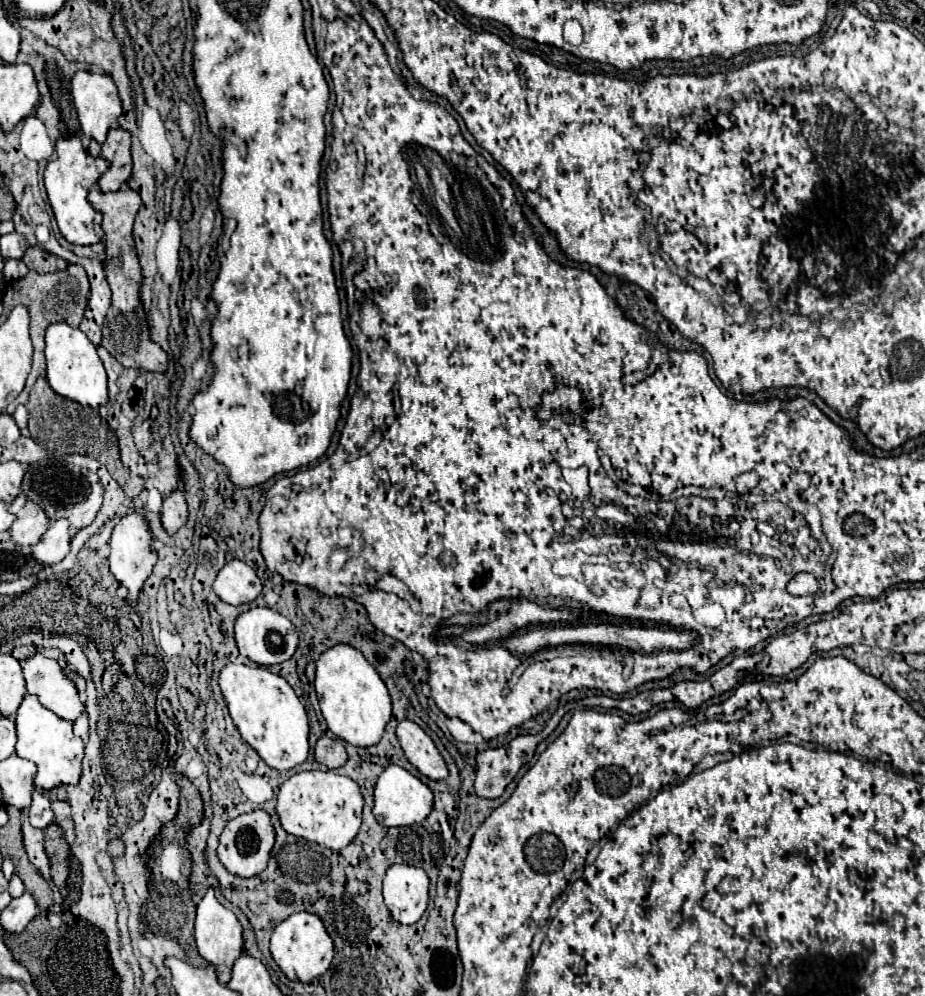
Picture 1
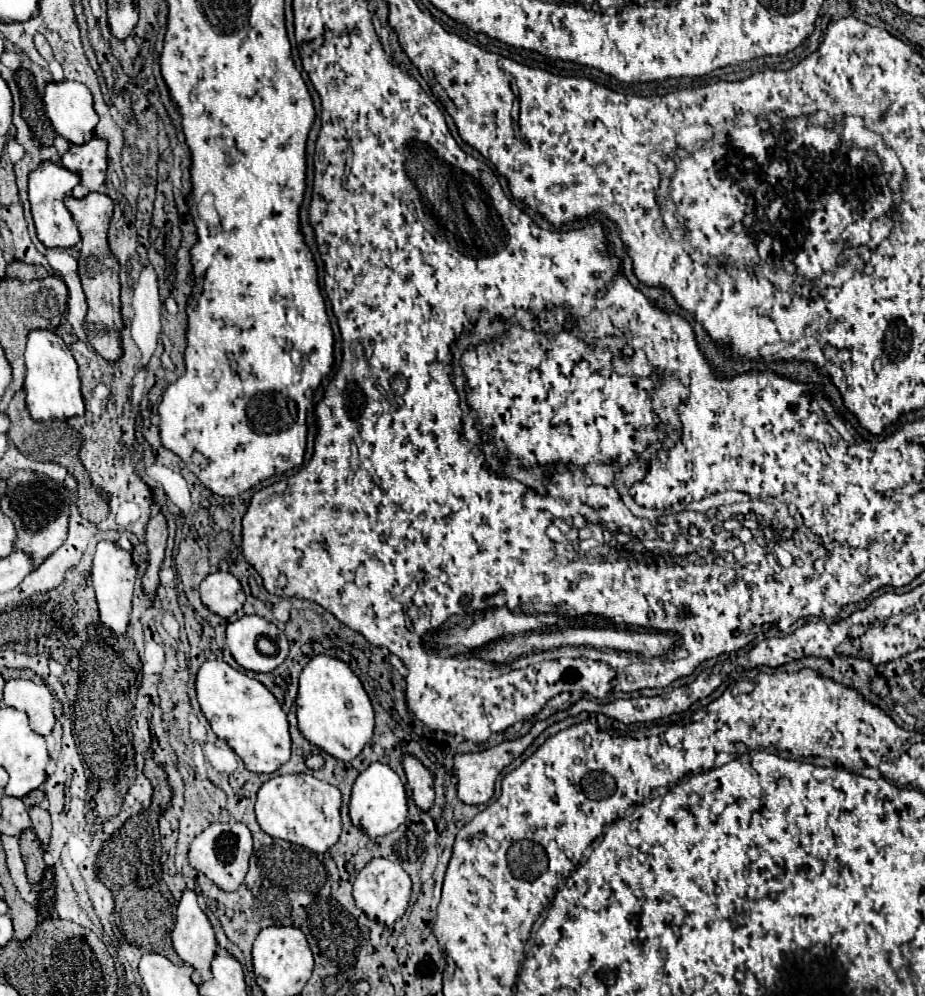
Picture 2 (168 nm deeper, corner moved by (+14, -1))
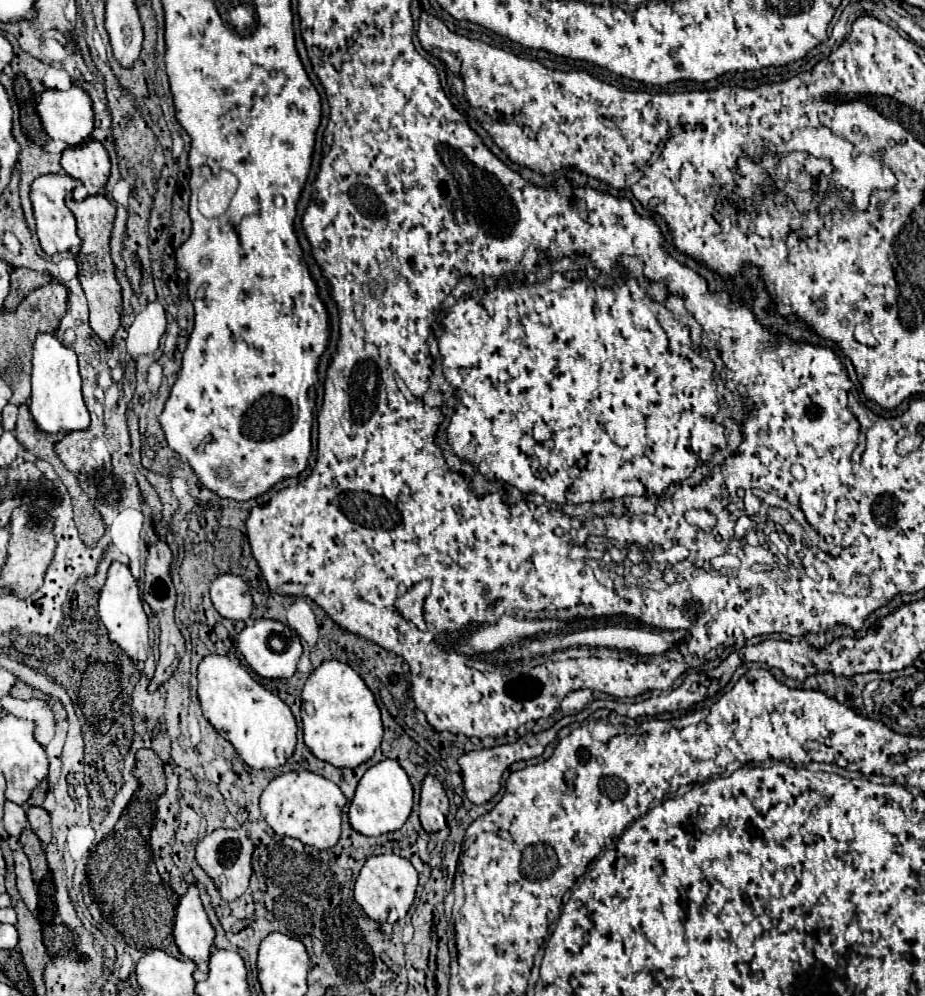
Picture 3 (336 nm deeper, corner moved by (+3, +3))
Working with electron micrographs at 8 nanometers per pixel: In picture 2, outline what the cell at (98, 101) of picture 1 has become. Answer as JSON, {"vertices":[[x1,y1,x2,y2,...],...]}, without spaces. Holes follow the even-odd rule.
{"vertices":[[50,82,46,86,44,98,42,98,44,106,46,106,46,116,50,118,54,130,64,136,70,144,78,144,82,146,84,142,88,142,94,136,94,128,98,124,98,114,94,110,94,98,92,92,86,84,82,82]]}

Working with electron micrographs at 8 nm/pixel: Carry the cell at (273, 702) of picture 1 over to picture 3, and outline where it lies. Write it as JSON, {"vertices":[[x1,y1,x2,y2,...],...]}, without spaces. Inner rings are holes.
{"vertices":[[205,656,197,668,197,696,209,724,233,744,237,756,251,768,281,768,295,750,297,724,289,706,257,684,239,662,227,656]]}

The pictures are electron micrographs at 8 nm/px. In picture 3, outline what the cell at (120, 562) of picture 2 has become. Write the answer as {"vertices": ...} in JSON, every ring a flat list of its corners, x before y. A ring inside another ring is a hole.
{"vertices":[[119,562,111,564,107,582,105,582,103,590,99,592,99,618,107,628,109,640,115,642,127,658,131,658,133,662,145,662,147,650,149,650,147,616,143,612,143,604,139,598,139,586,137,586,135,578,131,576,129,568]]}

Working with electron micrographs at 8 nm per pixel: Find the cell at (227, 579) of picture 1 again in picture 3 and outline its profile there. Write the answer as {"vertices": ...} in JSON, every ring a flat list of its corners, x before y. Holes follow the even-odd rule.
{"vertices":[[223,574,213,580,211,602,215,610,229,620,247,620,253,610,249,584,235,574]]}

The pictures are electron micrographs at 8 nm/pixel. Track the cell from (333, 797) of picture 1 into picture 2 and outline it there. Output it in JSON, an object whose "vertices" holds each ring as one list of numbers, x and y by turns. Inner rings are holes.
{"vertices":[[284,774,270,778,258,790,256,820,272,838,306,846,312,852,326,852,338,842,342,832,340,804,342,794,336,786,316,780,312,774]]}

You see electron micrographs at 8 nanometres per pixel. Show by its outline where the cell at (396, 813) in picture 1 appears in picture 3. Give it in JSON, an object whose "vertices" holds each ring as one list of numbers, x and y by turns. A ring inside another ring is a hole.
{"vertices":[[383,760,371,766,357,784,353,802,349,806,349,824,363,836,381,836,399,830,413,808,413,788,407,772,395,760]]}

